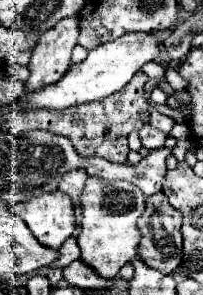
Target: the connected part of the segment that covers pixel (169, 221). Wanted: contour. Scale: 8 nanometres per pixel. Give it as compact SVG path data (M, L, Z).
M156 193L146 199L146 211L138 219L138 229L140 229L138 255L148 267L152 267L164 275L172 275L180 267L180 263L182 263L180 225L182 225L182 215L178 209L174 209L168 203L164 193Z

